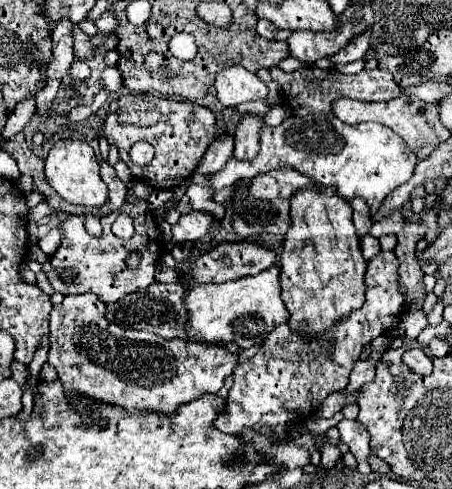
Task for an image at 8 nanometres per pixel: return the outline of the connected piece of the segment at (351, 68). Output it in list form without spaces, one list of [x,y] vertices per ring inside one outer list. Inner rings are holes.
[[[360,59],[349,64],[336,64],[335,70],[344,74],[357,74],[364,69],[365,64],[366,61]]]

